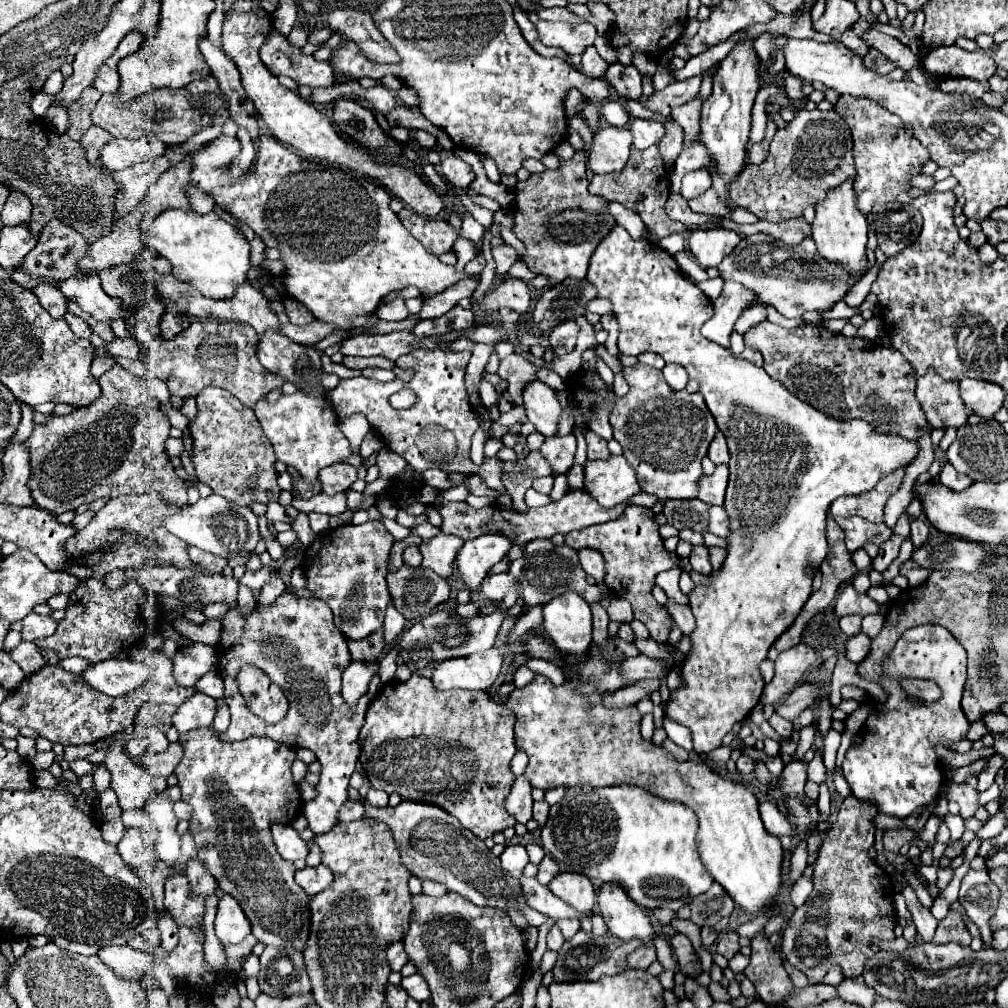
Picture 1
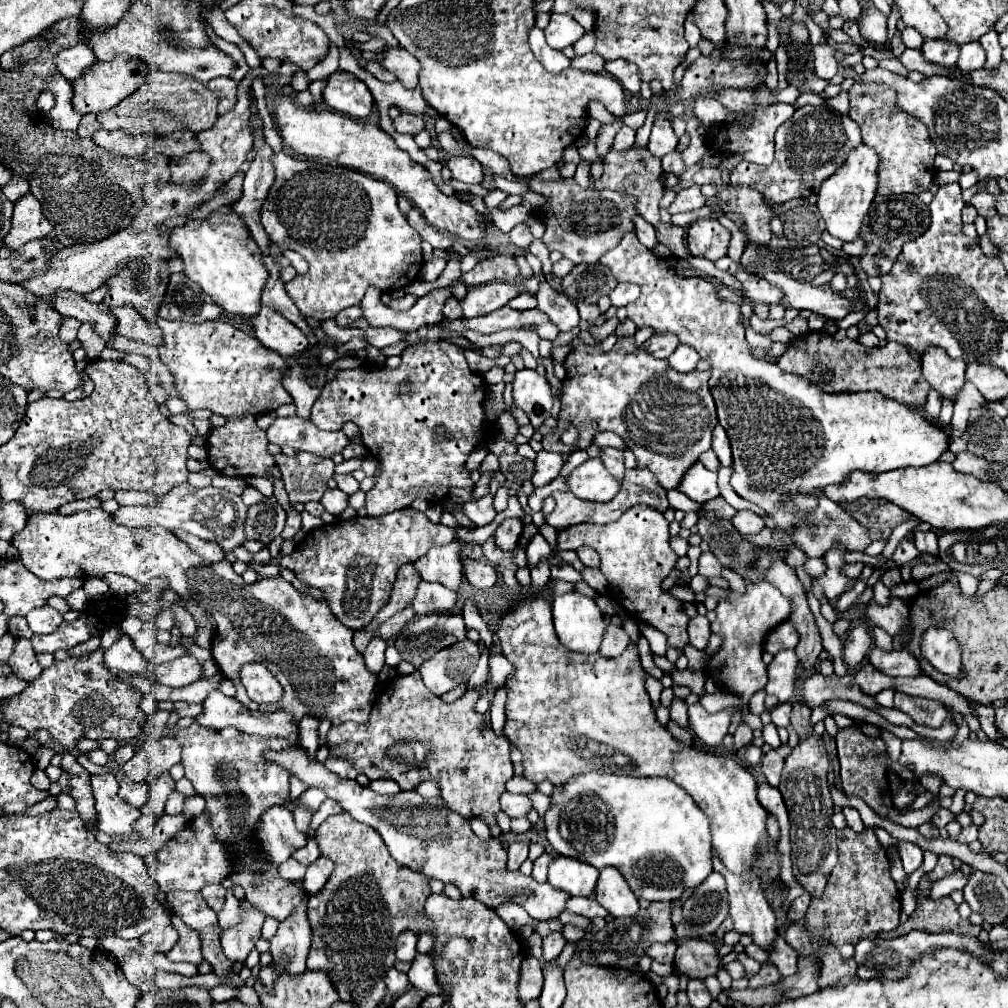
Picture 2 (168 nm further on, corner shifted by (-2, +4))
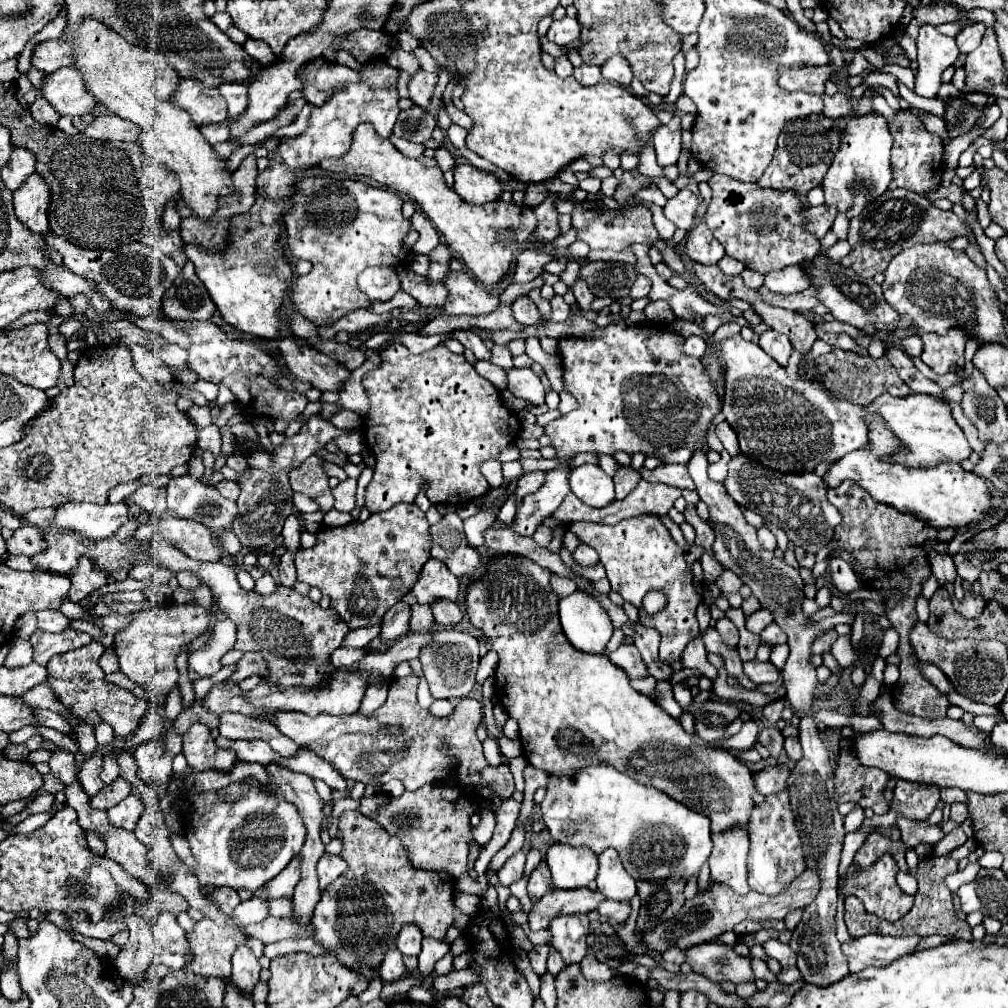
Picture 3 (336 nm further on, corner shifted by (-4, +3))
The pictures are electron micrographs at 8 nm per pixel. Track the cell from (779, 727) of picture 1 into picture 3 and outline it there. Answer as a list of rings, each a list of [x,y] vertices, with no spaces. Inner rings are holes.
[[[778,699],[778,701],[770,701],[764,709],[762,709],[762,713],[764,713],[764,719],[766,721],[770,721],[770,723],[778,723],[782,717],[782,709],[784,709],[784,701],[782,699]]]

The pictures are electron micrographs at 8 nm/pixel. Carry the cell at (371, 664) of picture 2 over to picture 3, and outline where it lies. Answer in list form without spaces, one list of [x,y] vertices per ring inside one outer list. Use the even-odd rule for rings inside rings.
[[[398,601],[392,609],[388,609],[388,613],[384,615],[384,623],[382,623],[382,631],[380,635],[370,643],[372,651],[378,651],[376,647],[384,641],[390,639],[398,639],[400,635],[406,635],[410,631],[408,623],[410,623],[410,605],[404,605],[402,601]]]

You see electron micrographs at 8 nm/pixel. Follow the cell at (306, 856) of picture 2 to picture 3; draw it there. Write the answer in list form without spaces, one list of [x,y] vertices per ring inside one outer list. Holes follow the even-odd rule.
[[[292,859],[292,863],[288,863],[288,867],[280,875],[276,875],[276,879],[264,885],[266,899],[272,901],[280,897],[292,897],[298,881],[300,881],[300,861]]]

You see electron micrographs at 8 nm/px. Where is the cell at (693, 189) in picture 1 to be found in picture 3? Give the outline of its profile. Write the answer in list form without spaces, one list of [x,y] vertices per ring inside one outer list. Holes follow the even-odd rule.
[[[712,175],[708,181],[712,201],[706,211],[706,225],[724,245],[726,255],[744,263],[746,269],[762,275],[794,263],[810,261],[820,253],[820,239],[808,233],[802,211],[806,203],[792,189],[770,189],[758,183],[744,183],[728,175]]]

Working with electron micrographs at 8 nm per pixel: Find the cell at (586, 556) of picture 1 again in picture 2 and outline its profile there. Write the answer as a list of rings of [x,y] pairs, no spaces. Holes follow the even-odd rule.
[[[590,546],[578,548],[576,554],[578,554],[578,558],[582,560],[584,566],[588,566],[588,568],[598,568],[598,566],[600,566],[600,556],[598,556],[598,552],[594,552]]]

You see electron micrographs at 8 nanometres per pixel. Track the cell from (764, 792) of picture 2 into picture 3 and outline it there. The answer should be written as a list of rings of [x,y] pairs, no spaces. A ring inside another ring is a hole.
[[[770,765],[764,771],[754,775],[754,783],[756,783],[756,791],[762,795],[772,795],[772,793],[780,793],[786,787],[786,779],[790,775],[790,769],[784,765]]]

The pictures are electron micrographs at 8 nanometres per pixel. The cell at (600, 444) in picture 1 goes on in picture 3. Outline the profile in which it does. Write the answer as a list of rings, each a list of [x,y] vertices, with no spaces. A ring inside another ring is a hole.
[[[622,467],[616,477],[614,477],[614,485],[616,485],[616,499],[624,499],[640,481],[640,475],[636,475],[636,471],[632,467]]]

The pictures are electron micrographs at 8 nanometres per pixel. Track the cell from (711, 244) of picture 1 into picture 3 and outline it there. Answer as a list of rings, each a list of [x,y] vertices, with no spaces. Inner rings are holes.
[[[698,223],[686,237],[686,259],[700,265],[716,265],[726,253],[706,223]]]

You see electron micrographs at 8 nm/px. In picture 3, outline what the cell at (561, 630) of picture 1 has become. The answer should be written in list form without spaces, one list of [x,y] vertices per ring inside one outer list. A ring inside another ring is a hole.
[[[584,591],[560,599],[560,623],[568,641],[584,653],[604,653],[614,631],[608,613]]]

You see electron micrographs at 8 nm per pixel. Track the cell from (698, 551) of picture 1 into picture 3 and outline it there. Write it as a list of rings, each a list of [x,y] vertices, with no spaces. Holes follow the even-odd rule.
[[[724,571],[718,579],[716,579],[716,585],[722,593],[738,593],[742,589],[742,581],[738,579],[738,575],[734,575],[732,571]]]

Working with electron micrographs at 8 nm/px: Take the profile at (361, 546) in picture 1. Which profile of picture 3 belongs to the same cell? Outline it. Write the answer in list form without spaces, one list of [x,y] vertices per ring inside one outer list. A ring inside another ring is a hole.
[[[398,503],[390,511],[372,513],[366,521],[352,521],[342,527],[322,527],[318,531],[318,543],[312,549],[298,549],[294,555],[298,581],[314,585],[322,595],[330,597],[330,605],[350,629],[380,625],[384,613],[414,587],[424,563],[430,559],[428,527],[424,513],[414,503]]]

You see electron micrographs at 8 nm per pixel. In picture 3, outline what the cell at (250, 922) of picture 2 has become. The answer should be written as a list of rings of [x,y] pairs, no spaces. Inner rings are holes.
[[[242,943],[232,955],[232,985],[238,989],[240,995],[252,995],[256,983],[260,981],[260,963],[258,959],[250,953],[246,943]]]

